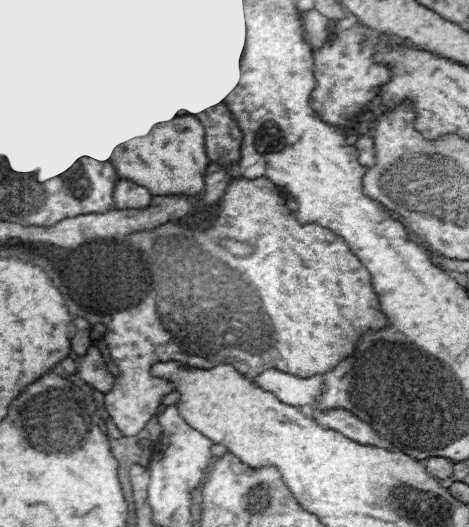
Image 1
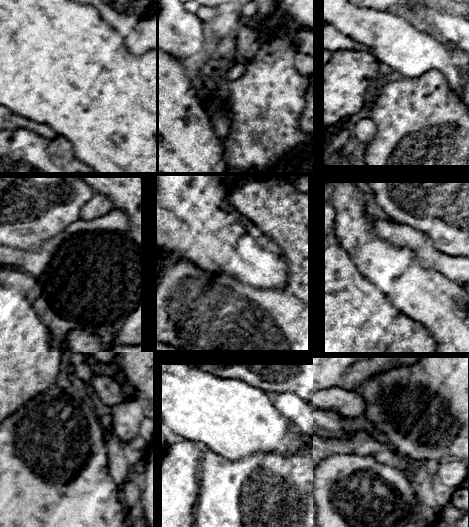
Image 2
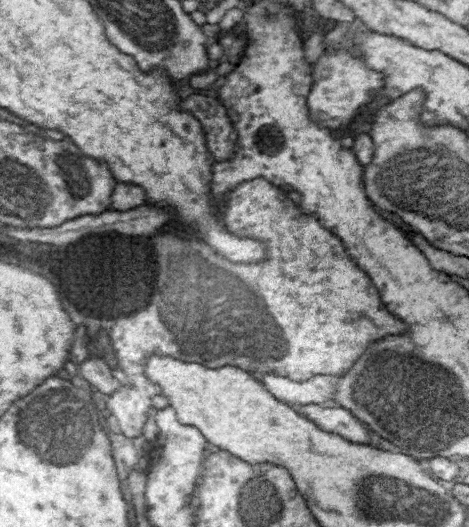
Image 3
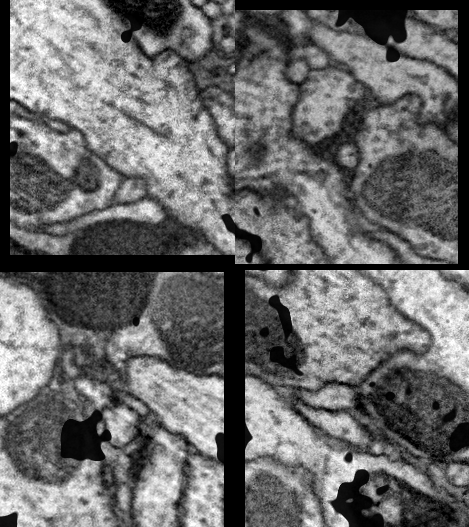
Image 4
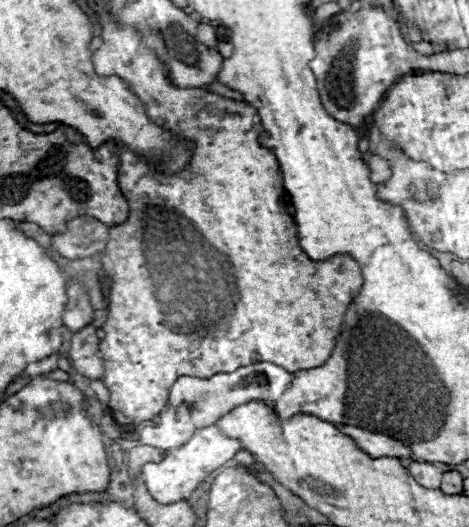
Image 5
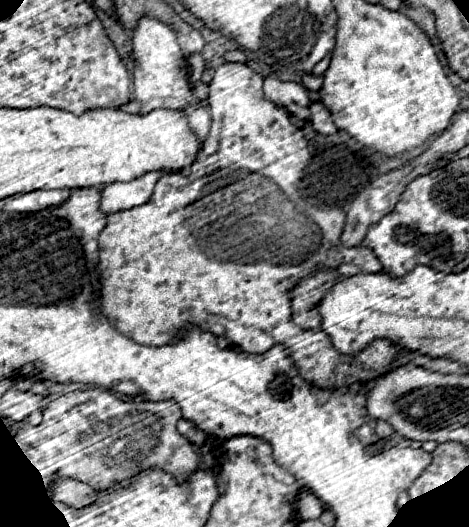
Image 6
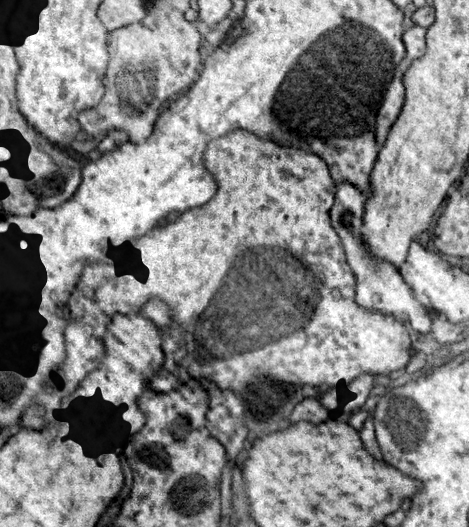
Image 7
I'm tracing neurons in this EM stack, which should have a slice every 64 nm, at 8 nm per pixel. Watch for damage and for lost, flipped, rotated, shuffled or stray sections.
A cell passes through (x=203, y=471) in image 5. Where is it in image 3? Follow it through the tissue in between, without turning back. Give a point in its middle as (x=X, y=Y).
(x=170, y=479)

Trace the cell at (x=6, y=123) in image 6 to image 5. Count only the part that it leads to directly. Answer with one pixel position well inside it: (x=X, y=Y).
(x=378, y=497)

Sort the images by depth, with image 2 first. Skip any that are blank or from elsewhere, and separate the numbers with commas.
2, 4, 3, 1, 6, 7, 5

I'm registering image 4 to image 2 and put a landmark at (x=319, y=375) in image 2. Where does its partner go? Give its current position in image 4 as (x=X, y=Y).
(x=330, y=375)

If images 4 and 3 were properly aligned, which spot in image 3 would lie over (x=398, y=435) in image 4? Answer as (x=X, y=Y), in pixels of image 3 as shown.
(x=388, y=429)

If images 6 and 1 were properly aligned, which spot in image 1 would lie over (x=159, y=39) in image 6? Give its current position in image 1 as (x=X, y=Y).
(x=164, y=490)

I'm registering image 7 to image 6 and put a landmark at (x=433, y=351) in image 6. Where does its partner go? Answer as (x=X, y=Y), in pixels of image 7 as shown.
(x=63, y=397)

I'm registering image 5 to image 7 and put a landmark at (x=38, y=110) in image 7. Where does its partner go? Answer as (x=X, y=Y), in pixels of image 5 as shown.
(x=413, y=89)

